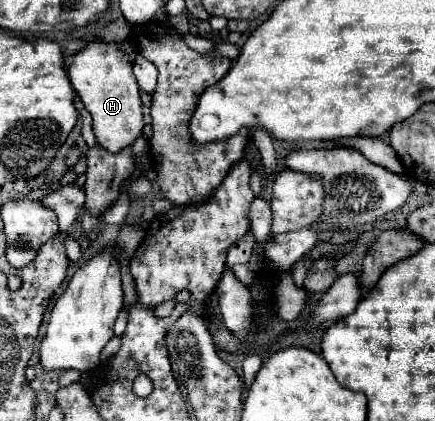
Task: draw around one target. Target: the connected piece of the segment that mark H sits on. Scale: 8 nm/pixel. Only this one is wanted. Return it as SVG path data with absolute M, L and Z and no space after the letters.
M89 42L85 44L85 50L73 56L73 64L69 68L69 80L93 118L93 134L97 144L107 152L121 152L123 148L131 146L143 134L145 126L139 88L125 52L127 46L129 42Z

